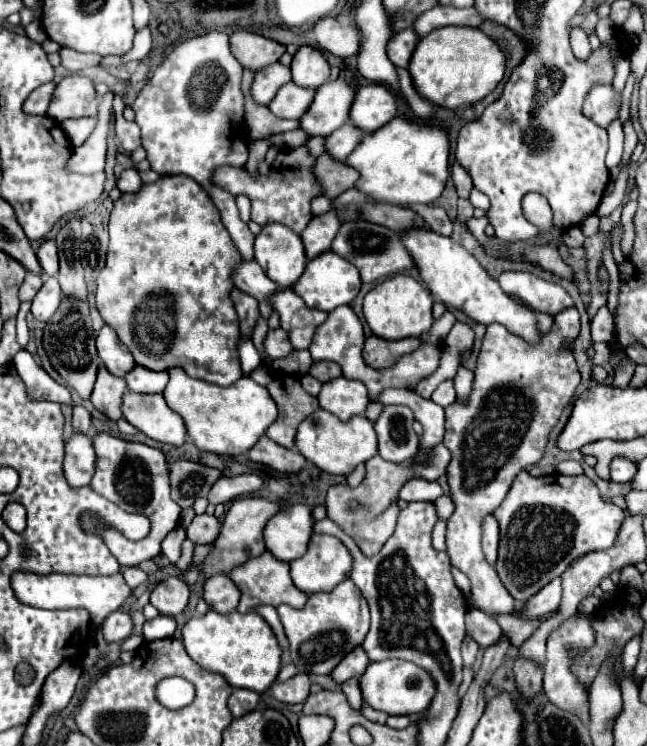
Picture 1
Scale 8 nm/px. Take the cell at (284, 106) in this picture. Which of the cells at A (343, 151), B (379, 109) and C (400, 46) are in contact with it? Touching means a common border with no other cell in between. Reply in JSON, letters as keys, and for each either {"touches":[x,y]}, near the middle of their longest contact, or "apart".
{"A":"apart","B":"apart","C":"apart"}

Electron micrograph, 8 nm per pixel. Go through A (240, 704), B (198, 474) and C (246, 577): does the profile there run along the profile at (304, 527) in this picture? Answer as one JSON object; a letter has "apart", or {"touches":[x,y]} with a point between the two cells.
{"A":"apart","B":"apart","C":{"touches":[277,556]}}

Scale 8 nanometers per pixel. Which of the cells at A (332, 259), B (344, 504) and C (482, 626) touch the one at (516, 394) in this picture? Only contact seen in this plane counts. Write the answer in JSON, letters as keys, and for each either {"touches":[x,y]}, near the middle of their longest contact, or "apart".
{"A":"apart","B":{"touches":[450,454]},"C":{"touches":[482,611]}}

